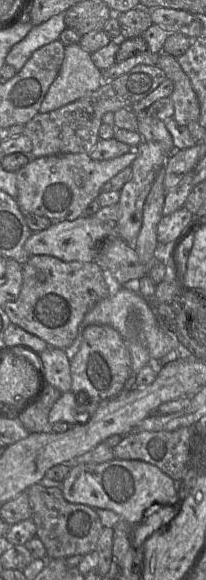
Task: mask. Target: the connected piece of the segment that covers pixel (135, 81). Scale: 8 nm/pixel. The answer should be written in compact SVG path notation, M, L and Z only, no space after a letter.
M137 65L113 81L103 83L99 89L77 101L48 113L38 113L24 125L22 133L29 137L32 142L30 159L68 153L85 153L89 155L100 139L99 128L103 123L103 116L108 112L114 113L120 109L131 109L136 102L148 96L166 78L166 73L157 65Z

